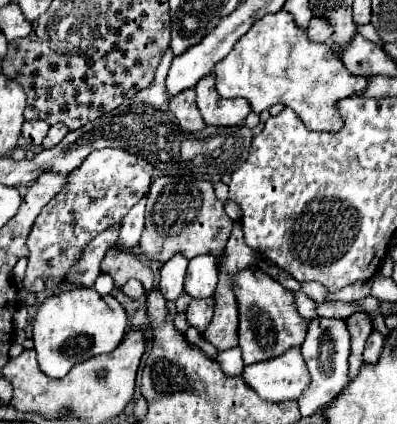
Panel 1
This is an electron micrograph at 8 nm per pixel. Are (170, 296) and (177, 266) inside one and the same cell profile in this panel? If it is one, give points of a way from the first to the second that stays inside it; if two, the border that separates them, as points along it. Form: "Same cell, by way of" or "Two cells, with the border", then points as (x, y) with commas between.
Same cell, by way of (178, 281)

